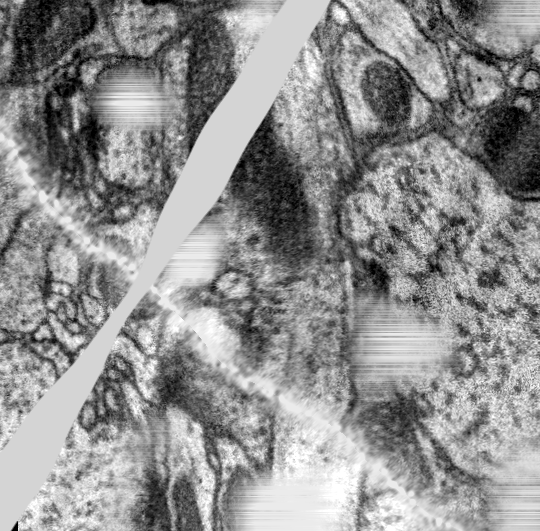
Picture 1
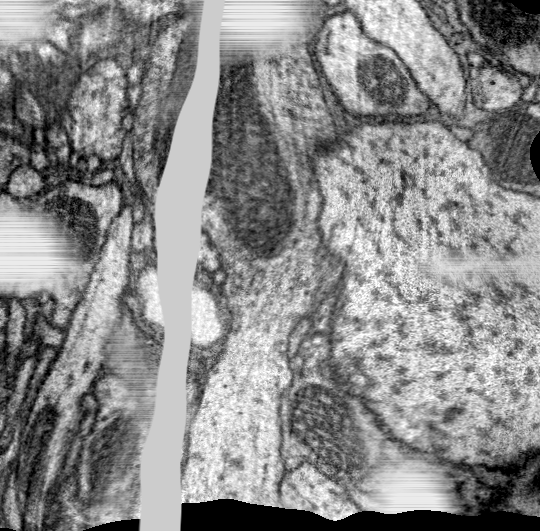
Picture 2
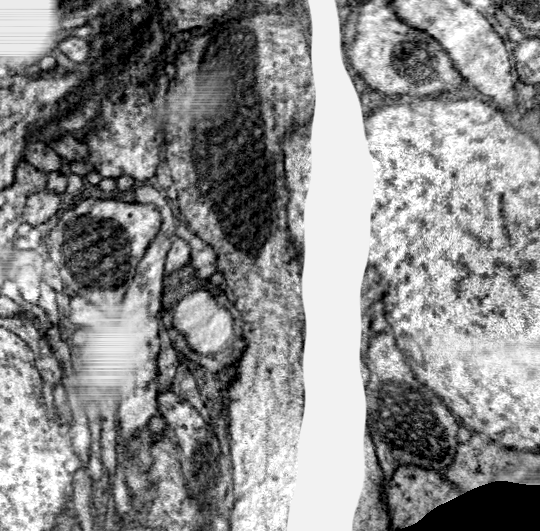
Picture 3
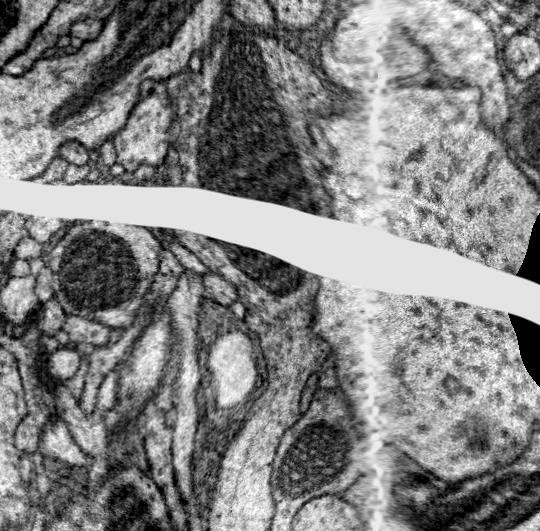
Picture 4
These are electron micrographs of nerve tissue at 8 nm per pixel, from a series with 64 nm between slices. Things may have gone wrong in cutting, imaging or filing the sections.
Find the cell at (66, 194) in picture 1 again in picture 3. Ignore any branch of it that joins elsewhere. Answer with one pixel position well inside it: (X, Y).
(57, 183)

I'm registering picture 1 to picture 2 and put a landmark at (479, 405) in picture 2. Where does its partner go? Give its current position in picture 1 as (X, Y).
(502, 419)

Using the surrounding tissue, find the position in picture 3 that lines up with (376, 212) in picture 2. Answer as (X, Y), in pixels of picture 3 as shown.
(405, 206)

